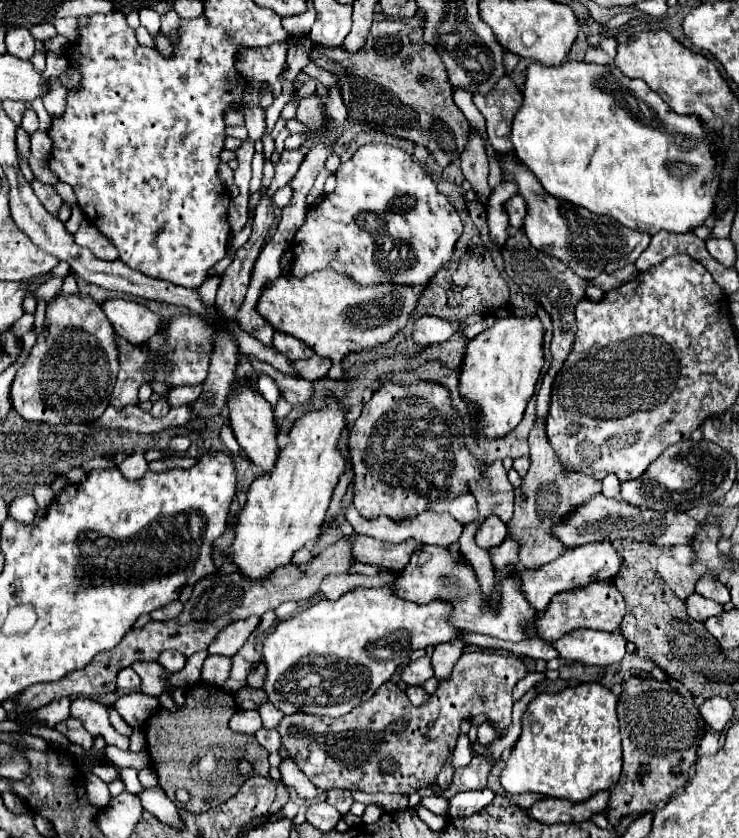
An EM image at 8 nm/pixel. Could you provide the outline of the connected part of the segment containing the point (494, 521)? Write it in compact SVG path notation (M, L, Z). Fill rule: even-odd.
M487 516L483 520L483 524L479 526L477 534L475 534L475 542L481 546L481 548L491 548L491 546L497 546L505 540L507 536L507 526L505 522L499 520L499 516Z

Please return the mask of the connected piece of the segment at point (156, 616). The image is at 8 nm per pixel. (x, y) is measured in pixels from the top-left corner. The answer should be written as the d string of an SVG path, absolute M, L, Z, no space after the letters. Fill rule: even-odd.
M177 600L177 602L171 602L171 604L167 604L167 606L163 606L163 608L155 610L155 612L151 612L151 618L153 618L153 620L159 620L159 622L171 620L171 618L179 616L181 610L183 610L183 604Z

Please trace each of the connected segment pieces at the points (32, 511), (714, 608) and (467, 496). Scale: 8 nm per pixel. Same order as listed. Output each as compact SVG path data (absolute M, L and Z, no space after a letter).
M31 494L15 498L9 504L9 516L15 518L17 522L25 522L25 524L29 524L35 518L37 510L39 510L39 506L37 506L37 502L35 502L35 498Z
M693 592L689 598L687 598L687 614L693 618L693 620L699 620L699 622L705 622L707 618L711 616L719 616L723 612L723 604L711 600L711 598L705 598L697 592Z
M465 492L463 496L455 498L449 504L449 514L459 520L461 524L469 524L473 520L477 520L477 504L475 504L475 496L471 492Z

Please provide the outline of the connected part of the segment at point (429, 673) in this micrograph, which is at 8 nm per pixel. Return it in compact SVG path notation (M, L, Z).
M423 656L415 662L411 662L403 674L401 674L403 682L405 684L411 684L411 686L421 686L425 680L433 678L433 666L431 666L431 658L429 656Z

